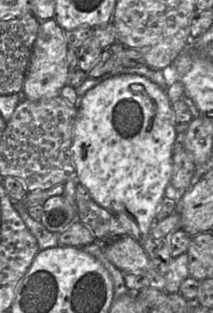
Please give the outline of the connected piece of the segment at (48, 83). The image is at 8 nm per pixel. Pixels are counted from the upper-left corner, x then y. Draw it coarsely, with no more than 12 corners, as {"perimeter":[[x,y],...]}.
{"perimeter":[[40,21],[21,94],[59,96],[66,85],[65,31]]}

